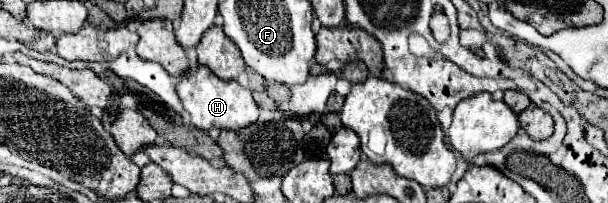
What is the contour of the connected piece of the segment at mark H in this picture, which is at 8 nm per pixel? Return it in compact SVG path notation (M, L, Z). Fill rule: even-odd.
M195 66L193 70L189 70L177 84L177 94L183 102L183 108L191 114L191 124L199 130L241 130L255 124L259 116L259 108L247 88L239 86L235 80L219 80L205 66Z

